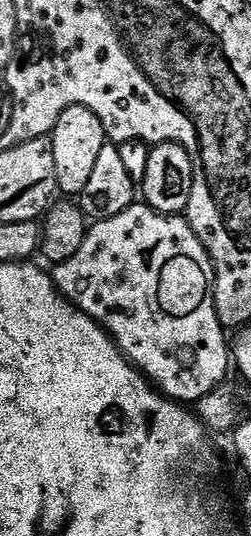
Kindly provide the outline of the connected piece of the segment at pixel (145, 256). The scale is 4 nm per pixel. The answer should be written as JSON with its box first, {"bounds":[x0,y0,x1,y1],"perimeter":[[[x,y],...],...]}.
{"bounds":[53,202,233,406],"perimeter":[[[136,202],[130,208],[121,210],[121,214],[117,214],[113,218],[96,220],[88,227],[87,237],[83,239],[81,250],[77,250],[77,254],[73,254],[73,258],[54,265],[53,279],[56,286],[59,287],[60,294],[71,301],[72,304],[76,304],[89,318],[93,318],[98,324],[103,325],[104,330],[111,335],[112,340],[119,347],[120,352],[167,399],[176,401],[184,406],[191,406],[201,398],[205,398],[205,394],[209,394],[226,381],[223,379],[227,376],[227,367],[232,367],[233,357],[229,351],[228,333],[225,331],[223,323],[219,320],[219,315],[215,309],[215,267],[211,264],[211,255],[207,253],[205,246],[197,238],[197,234],[193,234],[193,230],[187,225],[187,221],[182,215],[164,214],[155,211],[154,208],[146,203]]]}

